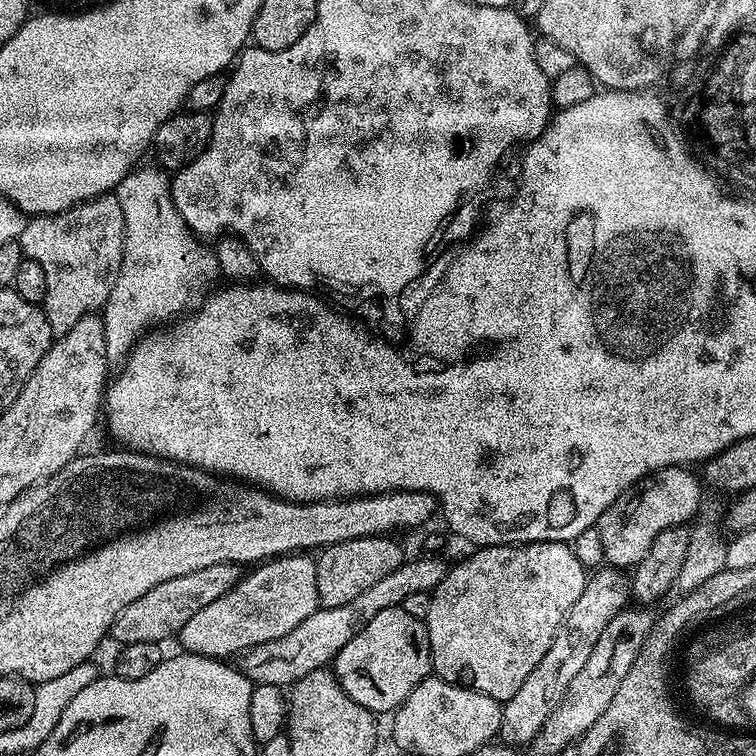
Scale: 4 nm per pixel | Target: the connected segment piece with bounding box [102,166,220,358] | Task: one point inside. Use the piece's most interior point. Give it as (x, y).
(163, 273)

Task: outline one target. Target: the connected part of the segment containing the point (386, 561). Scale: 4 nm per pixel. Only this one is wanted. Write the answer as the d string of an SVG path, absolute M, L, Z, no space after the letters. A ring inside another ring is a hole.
M387 535L363 536L357 540L331 544L315 557L320 607L337 608L346 606L346 602L354 602L362 590L370 590L374 582L379 582L381 578L386 578L386 574L398 570L405 559L406 553Z

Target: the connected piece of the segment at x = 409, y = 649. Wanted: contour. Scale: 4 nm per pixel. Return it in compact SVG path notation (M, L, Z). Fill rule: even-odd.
M403 606L378 610L370 622L358 632L336 654L334 675L336 681L358 702L374 714L395 713L402 702L432 672L432 651L425 621L406 614Z

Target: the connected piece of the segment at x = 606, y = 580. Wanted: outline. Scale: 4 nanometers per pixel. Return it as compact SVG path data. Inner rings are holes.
M604 566L593 571L585 579L582 594L578 594L578 602L574 602L574 606L560 626L560 632L554 638L554 642L550 642L550 650L546 650L542 662L538 662L538 666L530 670L530 678L522 682L518 694L503 701L498 733L503 743L521 746L520 744L531 745L535 741L546 718L550 718L550 714L562 702L570 682L574 682L574 677L578 675L578 670L586 666L586 658L590 658L594 642L598 642L602 630L606 630L606 622L610 622L610 618L614 618L614 614L621 612L629 603L630 592L625 587L625 577L623 580L620 576L623 575L617 569ZM623 584L624 588L620 588Z

